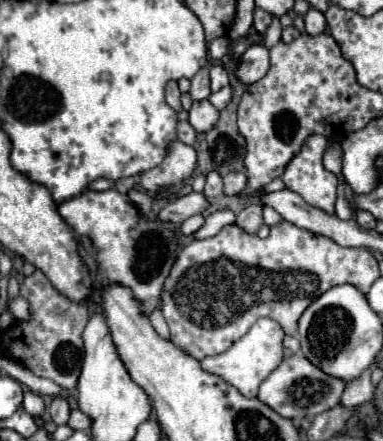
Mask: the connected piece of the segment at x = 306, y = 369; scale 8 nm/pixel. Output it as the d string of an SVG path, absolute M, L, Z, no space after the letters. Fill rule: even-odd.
M299 352L293 354L291 358L285 358L281 366L275 372L271 372L271 376L261 384L257 398L285 418L313 418L325 410L335 408L341 402L345 390L347 390L345 380L337 380L335 376L325 376L321 368L309 364L309 360L305 360L305 356L301 356Z

